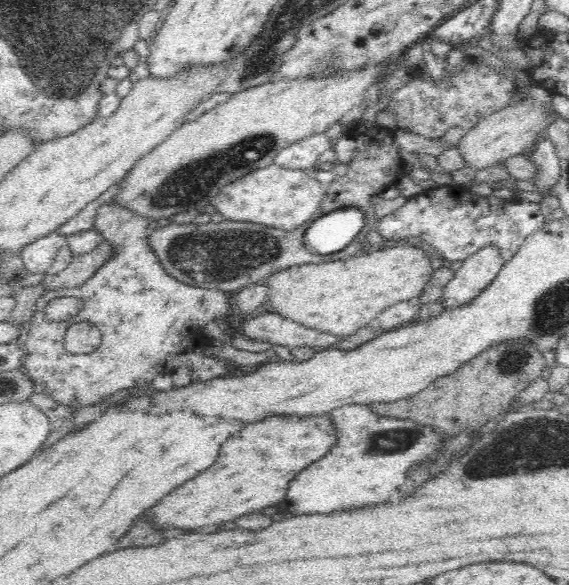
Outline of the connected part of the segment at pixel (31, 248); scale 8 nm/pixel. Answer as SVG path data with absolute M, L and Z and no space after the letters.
M53 231L27 244L19 256L25 263L28 273L46 273L53 265L59 249L66 245L66 236Z

